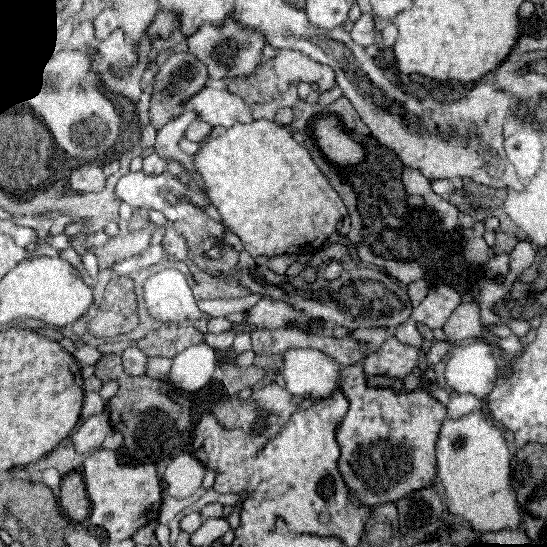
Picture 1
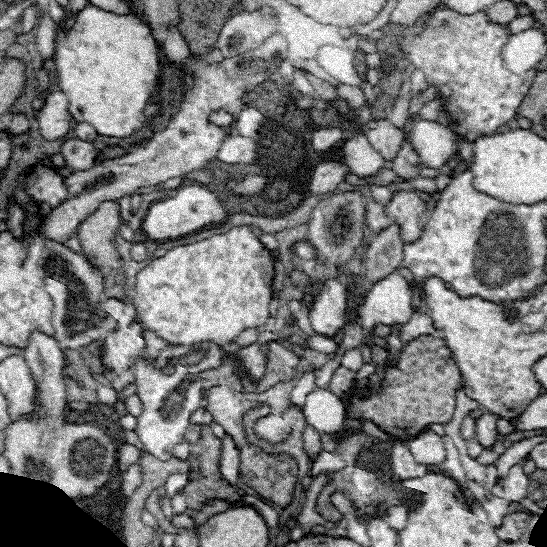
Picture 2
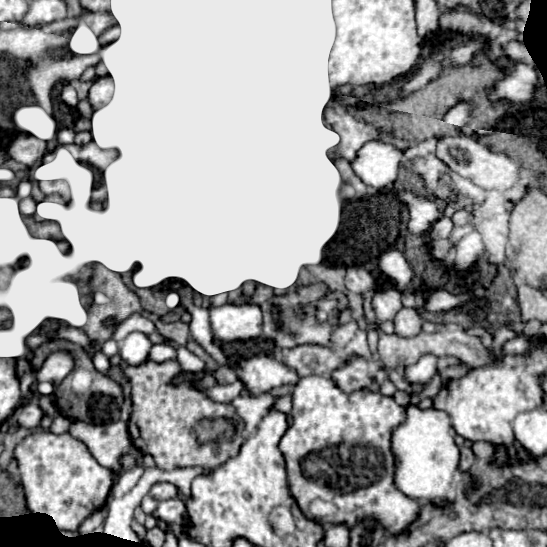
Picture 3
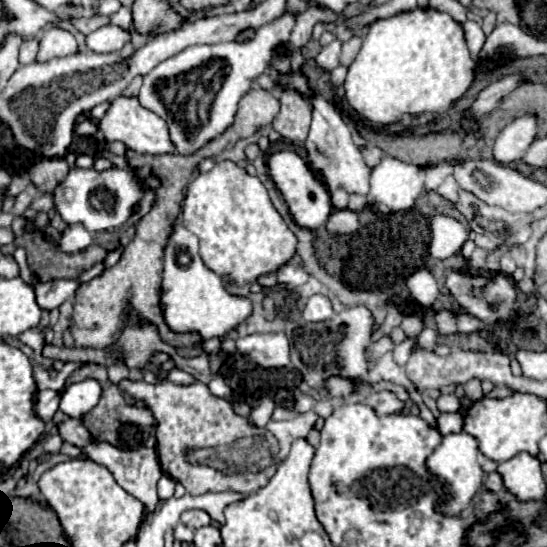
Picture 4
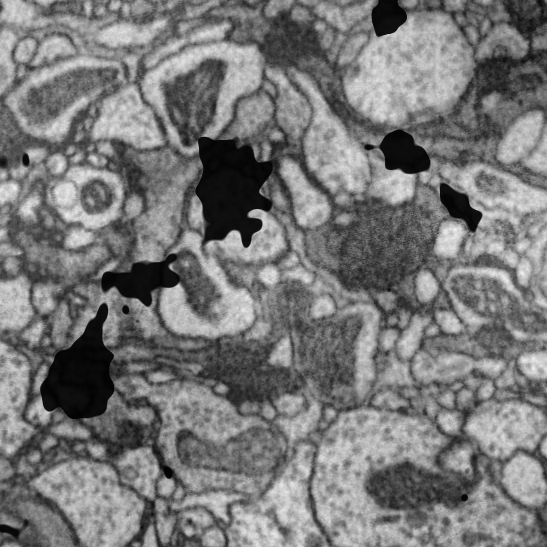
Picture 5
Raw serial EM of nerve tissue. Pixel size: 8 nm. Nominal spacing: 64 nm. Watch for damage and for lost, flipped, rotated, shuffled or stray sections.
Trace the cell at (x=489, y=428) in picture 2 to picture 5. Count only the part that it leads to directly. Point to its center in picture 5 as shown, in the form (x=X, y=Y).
(x=213, y=539)

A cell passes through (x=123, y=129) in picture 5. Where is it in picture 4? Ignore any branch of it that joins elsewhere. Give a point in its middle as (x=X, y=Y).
(x=143, y=132)

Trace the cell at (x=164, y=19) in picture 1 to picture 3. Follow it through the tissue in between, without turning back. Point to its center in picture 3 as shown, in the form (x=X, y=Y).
(x=14, y=80)

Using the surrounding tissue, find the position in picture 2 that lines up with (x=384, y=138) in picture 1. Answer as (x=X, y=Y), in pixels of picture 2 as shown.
(x=189, y=166)

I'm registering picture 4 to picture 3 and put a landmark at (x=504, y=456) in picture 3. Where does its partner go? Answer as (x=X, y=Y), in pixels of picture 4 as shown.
(x=532, y=477)

